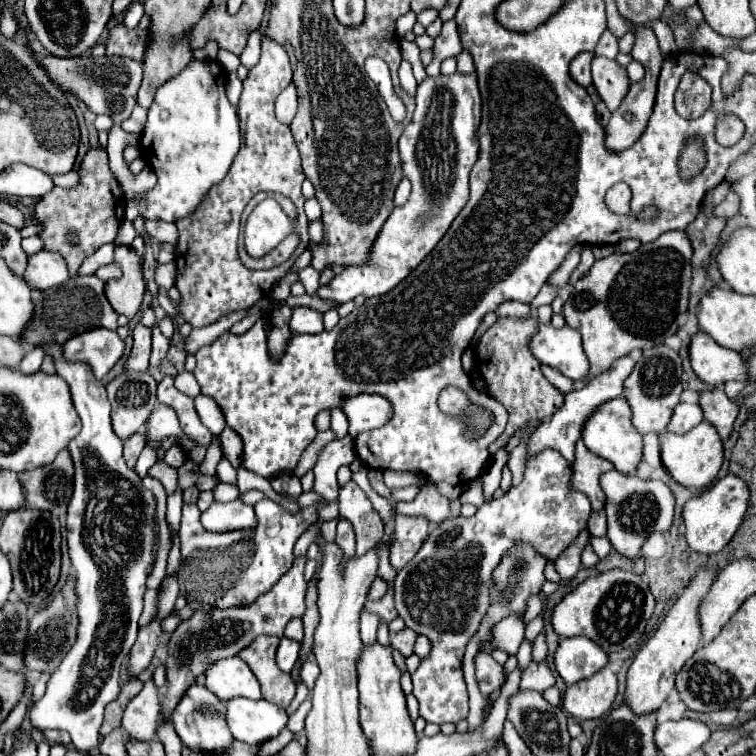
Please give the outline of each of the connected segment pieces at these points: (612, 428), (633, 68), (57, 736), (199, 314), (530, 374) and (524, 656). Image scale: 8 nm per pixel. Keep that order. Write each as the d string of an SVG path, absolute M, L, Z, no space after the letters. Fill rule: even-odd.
M611 399L611 403L605 403L605 407L595 411L595 415L591 415L591 423L583 427L583 441L589 451L603 459L609 459L619 473L633 475L637 471L643 451L643 435L633 427L631 407L625 399Z
M635 59L627 66L626 70L631 83L641 81L645 74L644 67Z
M47 729L43 735L51 743L63 743L65 747L71 747L71 737L65 731L51 731L51 729Z
M265 37L261 47L261 59L255 67L249 69L249 75L243 81L243 91L239 97L239 103L249 113L241 149L235 155L225 179L207 191L207 195L191 215L175 221L179 231L179 241L175 247L175 265L177 265L175 287L181 293L179 311L183 319L193 327L211 325L229 311L247 309L255 305L263 295L267 295L273 289L273 285L289 271L293 261L309 247L307 217L303 211L305 197L301 193L301 183L305 179L301 169L301 157L293 141L291 129L281 121L277 121L275 117L275 99L291 83L291 77L293 71L287 53L283 51L283 47L271 43ZM259 191L283 193L297 207L295 233L299 235L299 245L285 263L275 265L269 271L251 271L243 267L237 255L241 211L245 209L249 199Z
M499 317L497 323L481 337L479 347L475 349L477 369L489 387L489 395L499 401L509 413L509 423L507 423L503 435L489 447L491 453L495 453L499 447L503 447L509 441L509 437L513 435L513 431L521 429L525 421L547 419L563 405L563 393L559 389L555 389L543 377L541 365L529 349L529 343L537 331L537 325L539 325L537 317L529 317L523 321Z
M525 639L525 641L521 643L519 651L517 651L517 661L519 661L519 667L521 667L521 669L525 669L525 665L531 663L531 649L533 649L533 643Z

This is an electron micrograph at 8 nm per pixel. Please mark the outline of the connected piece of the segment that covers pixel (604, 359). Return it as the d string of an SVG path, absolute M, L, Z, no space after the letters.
M667 231L659 239L641 245L633 253L613 253L607 259L599 259L589 269L585 279L579 279L569 299L563 305L563 317L569 327L579 329L583 335L583 349L591 363L589 379L603 373L611 363L633 349L647 349L661 343L669 329L677 329L677 315L687 311L689 285L691 285L691 243L683 231Z

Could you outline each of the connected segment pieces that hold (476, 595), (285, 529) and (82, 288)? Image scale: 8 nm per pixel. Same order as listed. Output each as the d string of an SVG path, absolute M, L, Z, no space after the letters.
M543 449L537 455L525 455L525 473L523 481L517 487L511 487L503 497L483 503L473 517L449 517L441 525L433 527L427 541L419 553L397 573L395 577L395 607L399 617L405 619L405 625L419 635L425 635L431 641L429 657L421 659L421 665L411 675L413 693L419 699L419 713L427 723L459 723L467 719L467 685L463 681L463 653L471 637L477 635L479 623L489 609L489 589L493 585L493 569L517 543L527 543L535 553L545 559L557 559L587 527L591 515L591 505L587 495L571 487L573 469L565 457L555 449Z
M262 499L257 503L257 511L261 511L261 523L255 525L253 531L231 531L211 535L203 531L199 523L199 509L196 504L183 505L181 517L181 567L179 567L180 593L187 599L192 608L201 608L205 613L211 609L227 609L253 603L261 593L271 589L275 581L287 573L293 565L293 545L301 537L303 531L317 519L317 507L299 509L297 515L289 515L281 505L273 503L271 499Z
M89 275L89 277L77 277L75 281L71 279L59 287L41 291L41 299L37 299L35 303L35 319L31 321L31 327L27 327L23 341L37 347L39 343L49 343L49 341L65 343L67 339L97 327L117 329L117 313L109 305L103 293L103 287L105 283L101 279L97 279L95 275Z

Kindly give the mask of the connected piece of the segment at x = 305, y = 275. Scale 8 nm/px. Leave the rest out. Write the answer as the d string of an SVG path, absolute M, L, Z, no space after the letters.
M311 267L301 269L299 271L299 279L301 279L301 283L303 283L303 287L305 287L305 291L309 295L317 295L317 289L319 289L319 273L315 269L311 269Z

